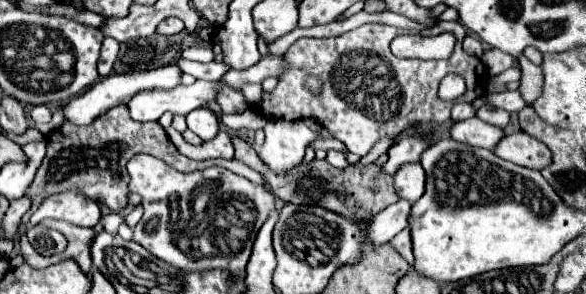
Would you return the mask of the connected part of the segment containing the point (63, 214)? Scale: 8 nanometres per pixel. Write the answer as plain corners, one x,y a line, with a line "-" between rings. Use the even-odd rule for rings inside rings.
67,191
47,197
31,215
31,225
43,219
61,219
81,227
95,227
101,219
101,207
81,191

